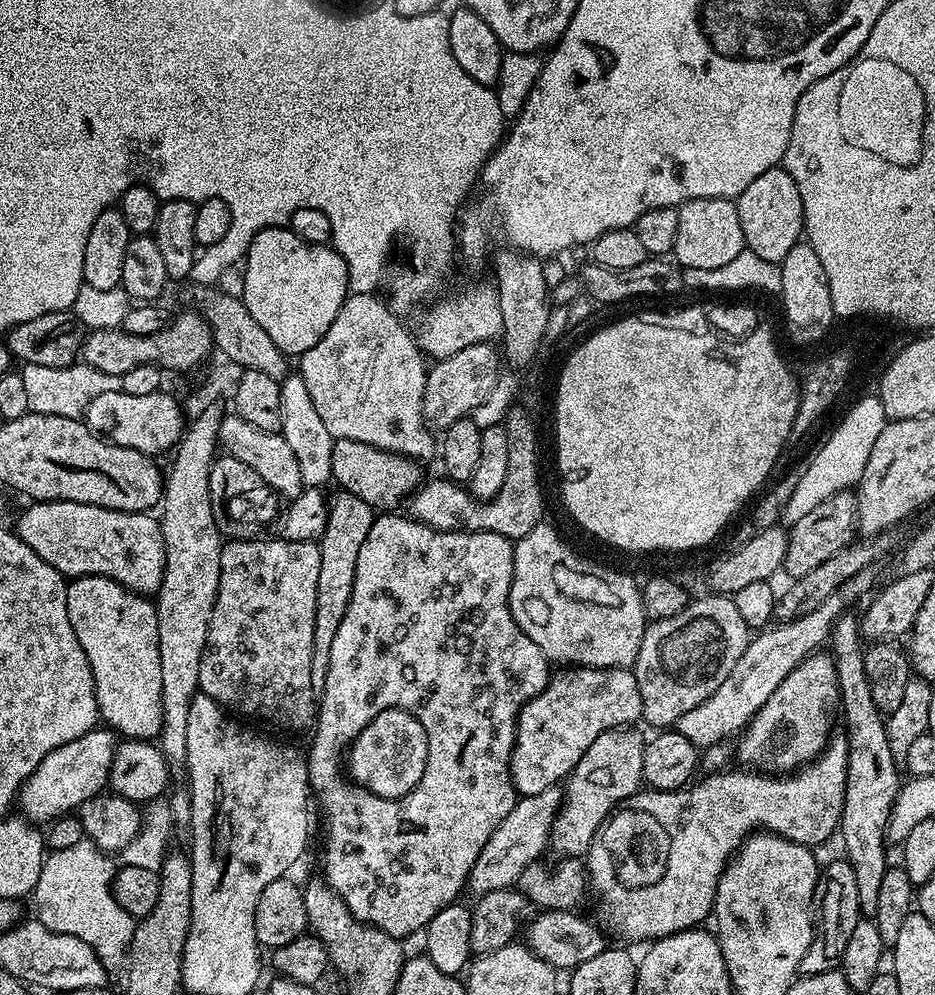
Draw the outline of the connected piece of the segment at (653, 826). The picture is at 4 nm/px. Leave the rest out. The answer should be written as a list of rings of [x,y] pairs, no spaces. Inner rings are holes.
[[[833,739],[828,747],[812,761],[811,764],[799,769],[795,774],[784,774],[781,780],[775,780],[772,774],[749,774],[744,772],[728,772],[723,774],[712,774],[709,780],[704,780],[701,784],[693,783],[683,790],[674,792],[657,792],[655,790],[641,790],[627,801],[626,806],[621,806],[608,817],[603,828],[596,834],[591,846],[586,853],[588,860],[588,872],[592,875],[591,887],[596,887],[600,891],[600,896],[604,899],[606,907],[612,911],[612,924],[628,940],[648,940],[655,941],[662,936],[673,936],[675,932],[687,932],[695,929],[704,919],[711,917],[716,903],[716,888],[720,885],[720,878],[724,875],[730,861],[735,857],[739,847],[753,835],[757,830],[767,830],[775,835],[784,836],[787,840],[792,840],[795,844],[807,844],[817,846],[823,840],[828,840],[832,835],[837,835],[841,827],[843,818],[844,796],[847,794],[847,774],[848,774],[848,752],[849,745],[842,739]]]

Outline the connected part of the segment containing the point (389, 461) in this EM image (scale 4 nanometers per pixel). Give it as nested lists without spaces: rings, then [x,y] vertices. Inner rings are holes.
[[[336,440],[332,445],[332,480],[340,483],[345,492],[362,498],[374,510],[396,510],[400,499],[411,497],[421,487],[421,465],[411,456],[387,452],[384,448],[372,448],[366,442]]]

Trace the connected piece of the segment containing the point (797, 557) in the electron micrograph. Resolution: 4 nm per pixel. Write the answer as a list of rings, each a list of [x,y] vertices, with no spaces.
[[[845,490],[826,498],[821,504],[814,506],[814,510],[806,514],[806,518],[798,518],[798,522],[791,525],[788,549],[782,567],[783,575],[799,578],[810,574],[810,570],[822,566],[826,558],[834,558],[843,548],[853,543],[857,532],[855,491]]]

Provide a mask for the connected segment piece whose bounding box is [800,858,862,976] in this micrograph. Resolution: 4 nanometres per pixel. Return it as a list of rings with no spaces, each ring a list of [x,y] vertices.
[[[841,858],[826,868],[826,879],[823,881],[822,895],[818,900],[818,931],[813,935],[812,945],[809,946],[802,958],[800,972],[806,976],[813,976],[839,969],[844,958],[844,951],[860,919],[862,919],[862,915],[855,872],[848,860]]]

